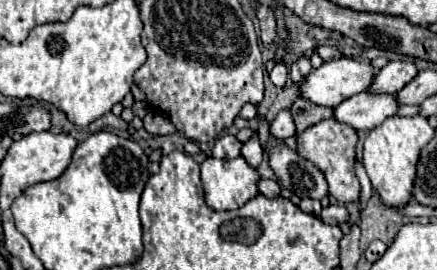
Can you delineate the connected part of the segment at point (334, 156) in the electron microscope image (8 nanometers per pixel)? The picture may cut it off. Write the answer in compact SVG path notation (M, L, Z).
M336 118L322 120L314 126L308 126L302 134L296 136L298 144L298 154L302 158L308 158L316 168L320 168L328 180L328 194L336 198L340 204L350 204L356 202L360 196L360 182L354 174L354 158L356 158L356 130L352 126L338 122Z

